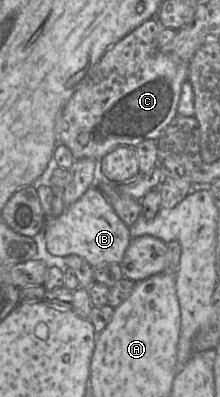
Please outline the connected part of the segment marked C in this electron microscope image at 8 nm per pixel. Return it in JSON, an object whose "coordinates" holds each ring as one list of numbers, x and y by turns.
{"coordinates":[[156,17,146,20,108,48,78,83,56,125,57,144,66,145,74,159,95,158,100,161,99,159,118,146,136,147,148,139,156,141,177,115,181,87,188,80,189,63,159,50,157,36,161,29]]}

